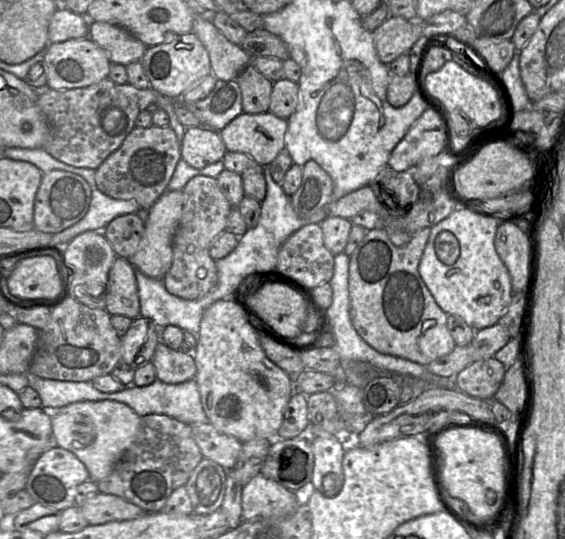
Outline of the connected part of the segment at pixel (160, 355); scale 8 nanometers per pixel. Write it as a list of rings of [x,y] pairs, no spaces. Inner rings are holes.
[[[158,342],[151,360],[156,370],[156,379],[167,384],[179,384],[195,379],[197,372],[193,355],[169,348]]]

